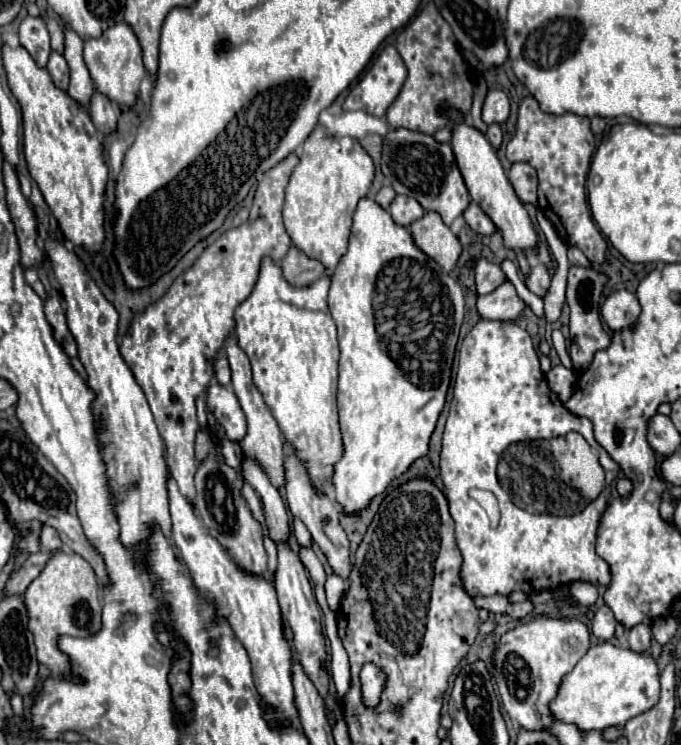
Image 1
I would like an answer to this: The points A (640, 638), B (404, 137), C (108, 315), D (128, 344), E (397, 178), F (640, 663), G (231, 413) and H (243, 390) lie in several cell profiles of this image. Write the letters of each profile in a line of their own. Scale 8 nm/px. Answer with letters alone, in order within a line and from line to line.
A
B E
C
D
F
G
H

